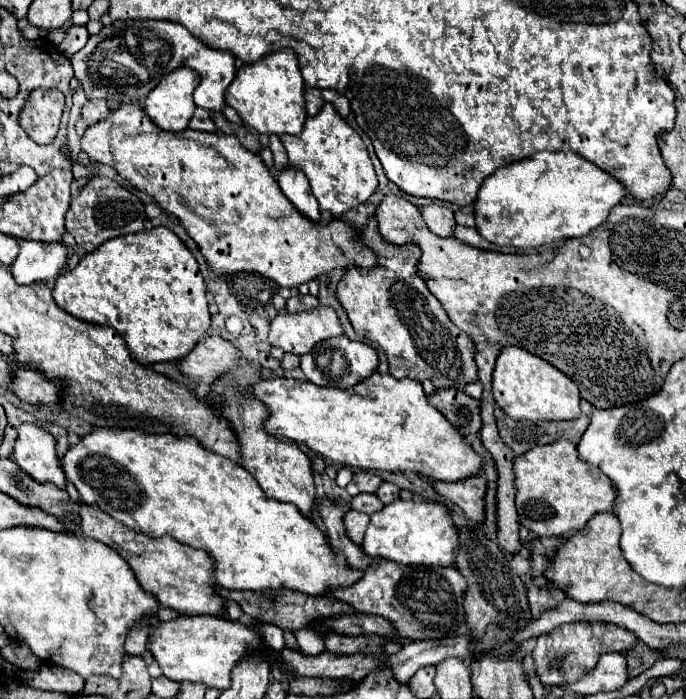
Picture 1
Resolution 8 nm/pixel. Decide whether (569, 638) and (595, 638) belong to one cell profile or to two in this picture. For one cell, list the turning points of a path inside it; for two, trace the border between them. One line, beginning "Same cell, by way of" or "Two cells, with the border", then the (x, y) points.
Same cell, by way of (592, 643)

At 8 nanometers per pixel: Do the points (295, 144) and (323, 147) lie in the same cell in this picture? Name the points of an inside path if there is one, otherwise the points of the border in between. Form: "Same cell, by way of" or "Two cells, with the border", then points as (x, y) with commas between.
Same cell, by way of (300, 153), (306, 157), (310, 152)

